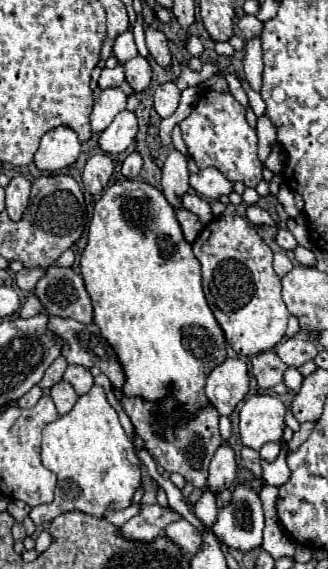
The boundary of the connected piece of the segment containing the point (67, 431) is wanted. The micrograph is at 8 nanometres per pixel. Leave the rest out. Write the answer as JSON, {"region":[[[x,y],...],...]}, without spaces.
{"region":[[[94,386],[88,394],[80,396],[76,406],[68,414],[50,422],[42,430],[42,464],[58,476],[58,486],[56,498],[50,504],[38,504],[30,510],[28,516],[34,520],[36,526],[46,526],[64,512],[84,512],[96,518],[104,518],[104,512],[108,510],[128,508],[132,504],[136,488],[140,486],[140,460],[134,454],[134,446],[128,440],[124,428],[120,426],[116,410],[108,404],[106,394],[100,386]]]}

